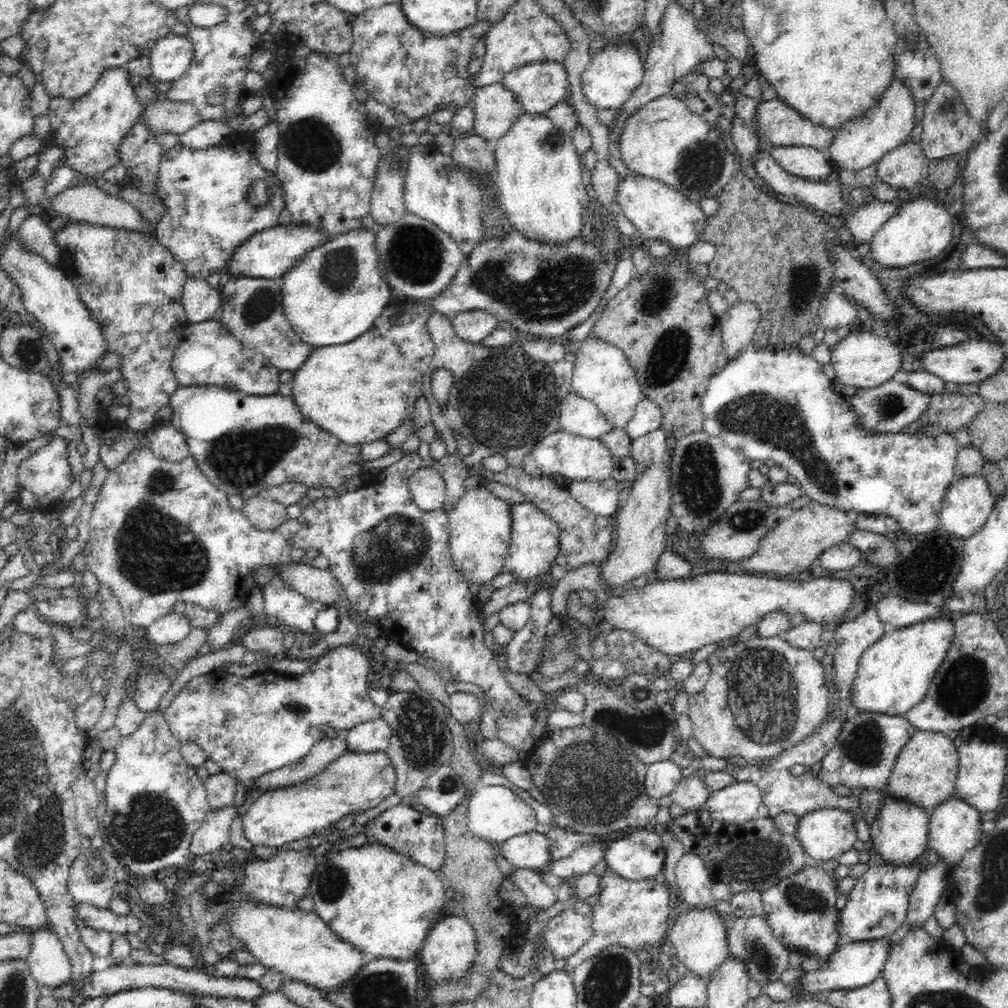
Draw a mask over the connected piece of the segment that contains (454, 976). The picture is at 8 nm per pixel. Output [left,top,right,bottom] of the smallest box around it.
[418,915,477,981]

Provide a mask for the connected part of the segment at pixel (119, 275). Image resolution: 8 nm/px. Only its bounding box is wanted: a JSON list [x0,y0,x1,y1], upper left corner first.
[53,221,190,433]

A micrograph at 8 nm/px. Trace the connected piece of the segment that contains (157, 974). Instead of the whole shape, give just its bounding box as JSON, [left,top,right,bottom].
[81,963,264,1001]

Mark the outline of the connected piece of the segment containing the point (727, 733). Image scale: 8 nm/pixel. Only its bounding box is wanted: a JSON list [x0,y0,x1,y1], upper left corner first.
[686,635,831,765]

